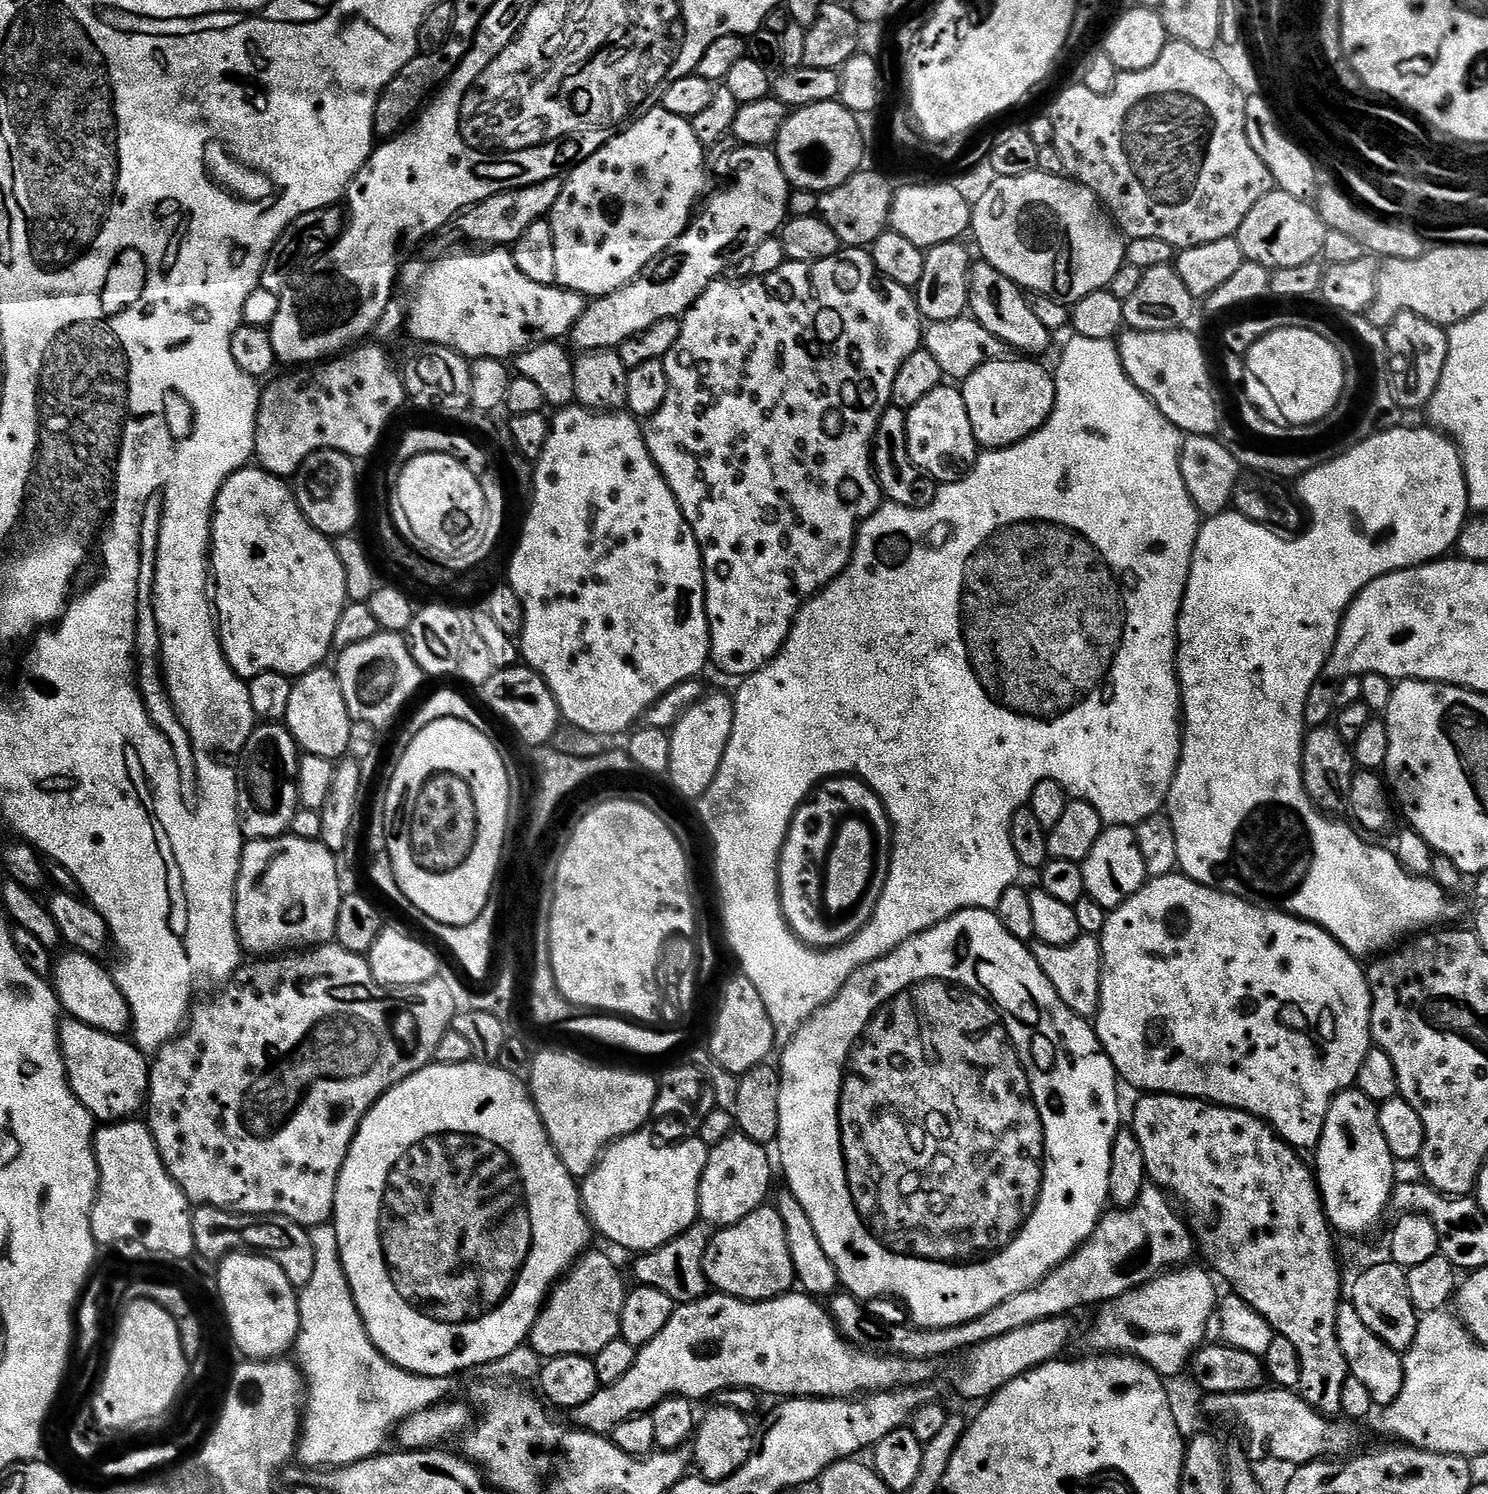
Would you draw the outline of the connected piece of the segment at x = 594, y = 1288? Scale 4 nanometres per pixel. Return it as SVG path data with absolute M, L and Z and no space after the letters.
M585 1251L549 1291L532 1326L530 1345L541 1358L587 1356L594 1358L610 1342L620 1339L624 1276L604 1252Z

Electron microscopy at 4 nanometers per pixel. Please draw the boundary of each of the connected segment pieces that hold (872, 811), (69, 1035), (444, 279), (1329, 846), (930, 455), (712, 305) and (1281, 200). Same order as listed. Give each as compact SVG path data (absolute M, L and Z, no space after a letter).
M829 778L813 791L812 795L801 804L796 815L792 817L792 824L788 827L788 836L784 840L784 848L780 851L780 905L784 917L798 939L809 948L827 950L839 948L841 944L855 938L863 930L862 922L871 918L870 908L876 908L878 898L884 889L888 877L888 862L892 856L892 823L888 821L888 813L884 811L884 803L876 797L876 793L862 780L855 778Z
M71 1018L60 1021L60 1053L66 1066L68 1084L72 1092L90 1110L90 1114L100 1122L119 1122L131 1120L137 1115L136 1111L143 1109L148 1094L148 1073L150 1060L141 1049L137 1048L131 1039L124 1036L111 1036L109 1032L98 1030L94 1026L86 1026Z
M503 247L468 251L472 252L456 252L434 261L412 280L412 297L406 300L406 332L421 340L424 346L449 348L469 361L494 358L508 362L537 344L563 341L578 318L582 318L585 297L559 286L530 282L530 278L518 270L511 251Z
M1397 426L1379 432L1368 440L1353 443L1353 448L1349 452L1344 452L1333 460L1325 459L1308 473L1307 483L1312 483L1312 529L1301 540L1283 540L1280 534L1269 530L1263 524L1256 524L1235 510L1207 517L1201 523L1200 533L1196 539L1188 585L1180 607L1180 621L1176 623L1178 641L1176 674L1180 682L1182 705L1182 743L1180 764L1176 768L1176 777L1168 791L1166 815L1174 826L1174 838L1178 838L1179 871L1191 880L1216 888L1219 892L1229 892L1231 896L1242 898L1260 908L1274 908L1277 912L1286 912L1290 916L1306 920L1309 924L1317 924L1323 932L1329 932L1347 952L1351 952L1357 958L1383 953L1397 942L1421 930L1439 925L1436 923L1446 919L1452 912L1452 904L1448 901L1449 893L1441 889L1435 881L1412 876L1396 860L1395 851L1388 849L1387 852L1384 848L1375 848L1374 845L1367 844L1363 840L1365 837L1351 823L1343 824L1340 818L1333 818L1313 805L1311 798L1306 794L1302 778L1306 698L1310 694L1310 686L1314 686L1320 671L1326 666L1332 647L1336 645L1344 613L1352 605L1357 594L1379 576L1401 572L1403 568L1419 568L1422 564L1431 564L1433 560L1447 557L1451 553L1448 551L1451 548L1453 551L1457 547L1460 531L1470 516L1464 467L1460 461L1460 449L1455 442L1431 426L1404 427Z
M941 386L930 390L922 402L907 409L906 438L910 450L910 462L919 472L937 485L953 484L968 475L976 464L978 445L970 426L970 414L966 414L964 393L959 387Z
M844 248L835 256L813 264L788 260L778 266L774 274L753 280L741 279L736 282L740 284L727 284L726 281L724 278L715 280L680 320L678 342L674 342L670 354L663 359L668 379L666 402L662 402L653 416L647 417L642 431L652 460L666 478L700 547L711 663L716 663L728 676L743 678L765 668L780 653L801 608L831 580L837 580L844 573L860 525L882 503L880 484L872 466L872 440L884 409L889 407L894 378L898 378L902 362L921 347L922 317L913 289L883 280L874 266L871 251L863 248Z
M1273 190L1254 202L1250 214L1242 218L1242 226L1234 238L1238 246L1242 246L1247 263L1261 264L1264 268L1275 270L1286 266L1306 266L1306 262L1311 260L1319 261L1327 233L1328 227L1326 222L1322 222L1315 203Z

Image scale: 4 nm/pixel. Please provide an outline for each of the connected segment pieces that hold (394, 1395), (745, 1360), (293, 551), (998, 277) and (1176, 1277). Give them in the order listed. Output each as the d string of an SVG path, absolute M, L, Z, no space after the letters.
M331 1223L320 1224L311 1229L311 1233L314 1246L314 1275L298 1292L300 1329L294 1345L294 1353L296 1352L297 1356L295 1359L304 1375L307 1392L296 1460L299 1465L309 1470L327 1470L362 1462L371 1456L379 1456L387 1445L384 1443L390 1440L390 1433L401 1420L451 1397L448 1395L455 1390L457 1379L449 1376L414 1375L413 1372L394 1367L366 1334L364 1323L353 1300L349 1280L340 1261L335 1227Z
M709 1294L703 1296L700 1300L694 1301L693 1304L681 1304L675 1309L670 1318L670 1322L666 1322L666 1326L662 1326L662 1330L654 1337L652 1341L645 1344L636 1354L634 1366L630 1366L623 1378L618 1378L618 1382L603 1385L594 1394L594 1398L590 1398L590 1402L582 1402L582 1406L571 1409L571 1423L575 1427L585 1431L597 1434L611 1434L622 1422L626 1422L635 1416L643 1416L651 1413L653 1408L658 1406L658 1402L669 1400L671 1396L684 1396L687 1400L699 1402L703 1396L708 1398L715 1397L717 1392L724 1392L728 1388L751 1388L757 1394L763 1394L765 1397L776 1396L775 1398L856 1398L861 1394L871 1394L874 1392L891 1392L897 1388L914 1388L924 1386L929 1383L928 1379L936 1372L937 1365L930 1360L906 1360L903 1356L881 1356L875 1352L865 1352L864 1349L856 1347L854 1344L848 1343L844 1339L841 1331L832 1321L832 1313L827 1307L824 1308L819 1299L813 1298L807 1294L789 1294L787 1296L779 1296L776 1300L739 1300L737 1296L725 1296L723 1294Z
M245 466L239 468L229 480L222 486L222 490L216 499L216 505L212 507L212 547L210 549L210 576L214 581L214 616L218 621L218 635L220 645L224 651L224 657L229 666L235 670L241 678L251 678L263 672L277 672L283 676L299 678L312 668L321 667L333 651L332 639L334 638L334 626L338 626L338 618L342 618L342 610L349 603L346 590L346 570L342 570L342 561L338 559L336 545L329 537L315 528L304 517L302 510L296 505L296 497L293 489L288 488L283 479L271 476L259 466Z
M976 262L972 265L968 307L971 319L986 326L986 330L990 330L994 338L1002 338L1002 342L1009 344L1017 353L1040 358L1047 350L1048 343L1054 340L1053 333L1048 332L1042 322L1038 322L1029 297L1015 282L1006 278L1006 274L1002 274L987 262Z
M1177 1266L1161 1272L1139 1288L1131 1288L1118 1299L1099 1305L1096 1344L1100 1348L1097 1349L1104 1354L1111 1353L1112 1339L1116 1339L1117 1353L1135 1354L1139 1359L1158 1366L1161 1377L1181 1375L1182 1370L1189 1367L1197 1349L1205 1343L1208 1323L1211 1320L1213 1323L1218 1308L1217 1281L1203 1267L1192 1267Z

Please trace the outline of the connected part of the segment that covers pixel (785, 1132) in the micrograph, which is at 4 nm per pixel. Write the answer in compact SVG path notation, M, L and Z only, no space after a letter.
M986 908L962 910L942 922L938 922L938 926L902 942L902 946L898 946L890 954L862 966L848 979L846 986L842 986L842 990L838 990L836 997L815 1012L796 1031L795 1036L783 1045L783 1048L784 1053L781 1054L780 1060L778 1059L780 1069L780 1097L778 1098L780 1129L776 1135L778 1145L780 1144L778 1164L779 1167L780 1164L784 1167L784 1176L788 1179L787 1191L792 1192L794 1198L798 1198L798 1202L802 1202L802 1210L806 1210L806 1214L810 1214L810 1222L814 1222L814 1234L818 1234L818 1242L822 1242L822 1250L826 1250L830 1262L834 1262L843 1291L849 1292L861 1302L869 1302L868 1300L885 1292L888 1296L897 1296L908 1307L908 1312L912 1315L911 1323L917 1328L949 1328L965 1324L986 1314L986 1310L994 1310L994 1306L998 1306L998 1302L1006 1302L1006 1298L1014 1298L1014 1294L1022 1294L1022 1290L1030 1290L1030 1286L1037 1284L1042 1277L1052 1272L1067 1256L1090 1238L1100 1217L1109 1207L1110 1158L1114 1138L1122 1128L1120 1096L1116 1093L1116 1084L1118 1085L1116 1068L1100 1045L1095 1027L1085 1017L1071 1012L1062 1002L1062 998L1058 998L1054 986L1050 986L1046 974L1042 974L1038 962L1032 957L1029 945L1025 941L1014 938L1014 934L1010 934L1010 930L1006 930L1006 926L1002 926L995 911Z

